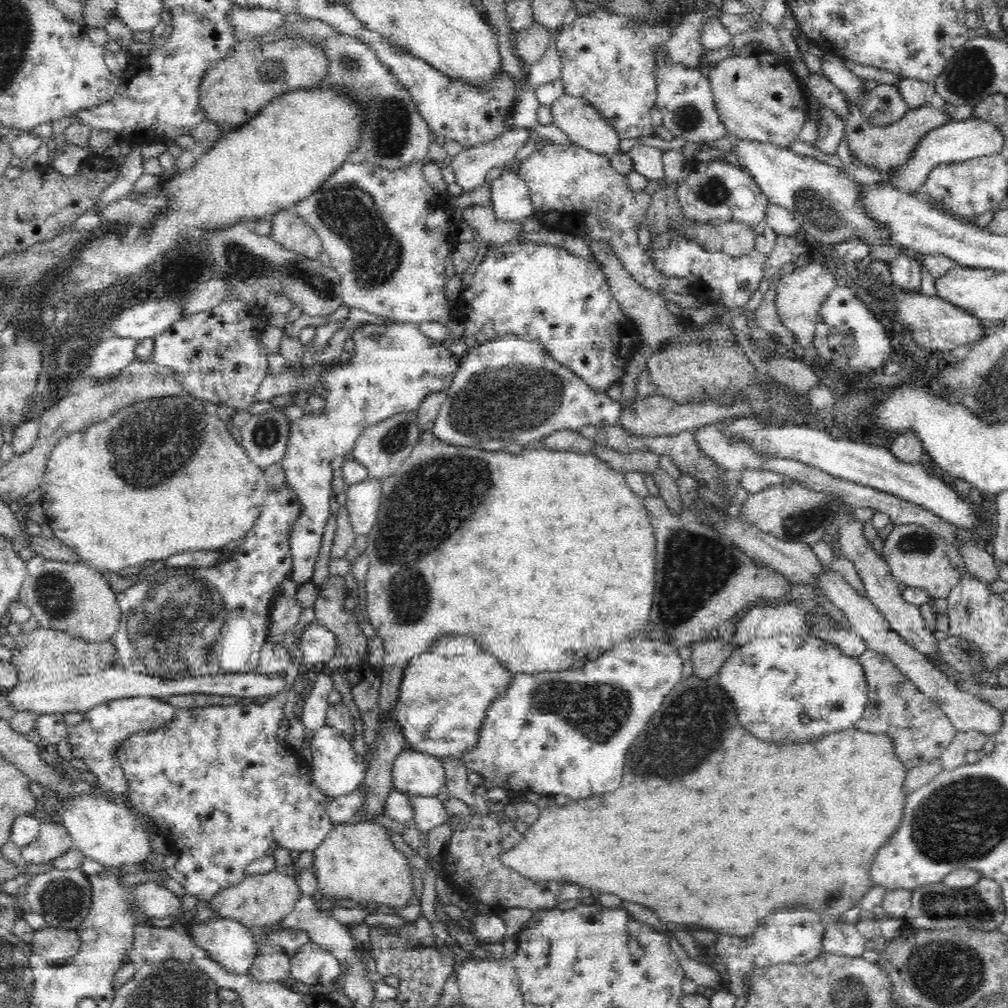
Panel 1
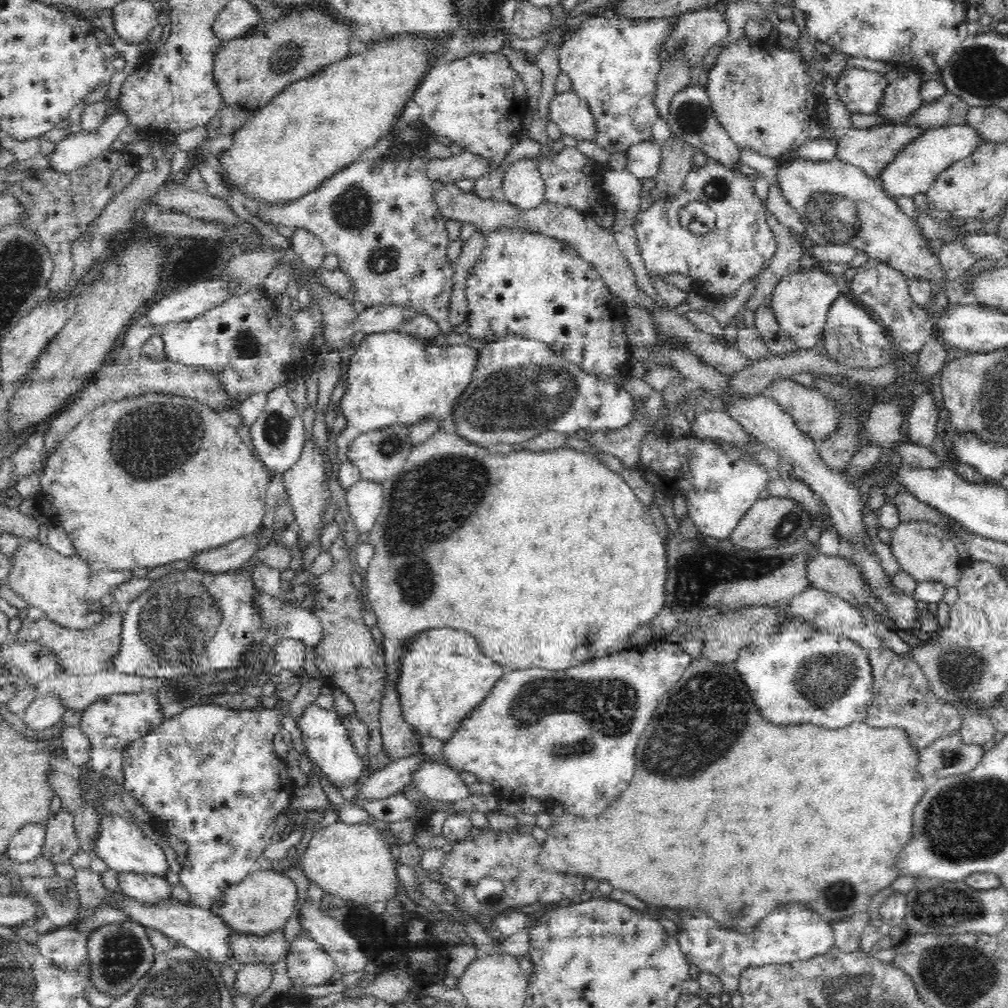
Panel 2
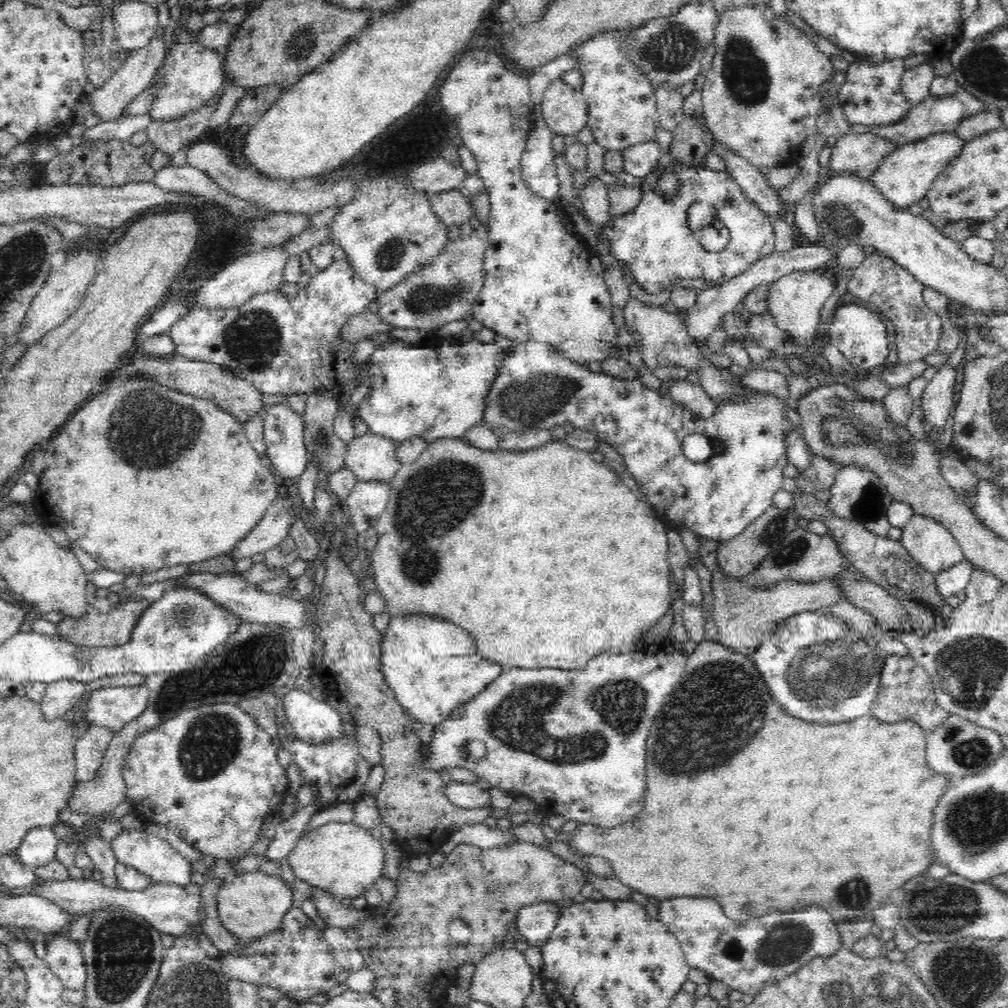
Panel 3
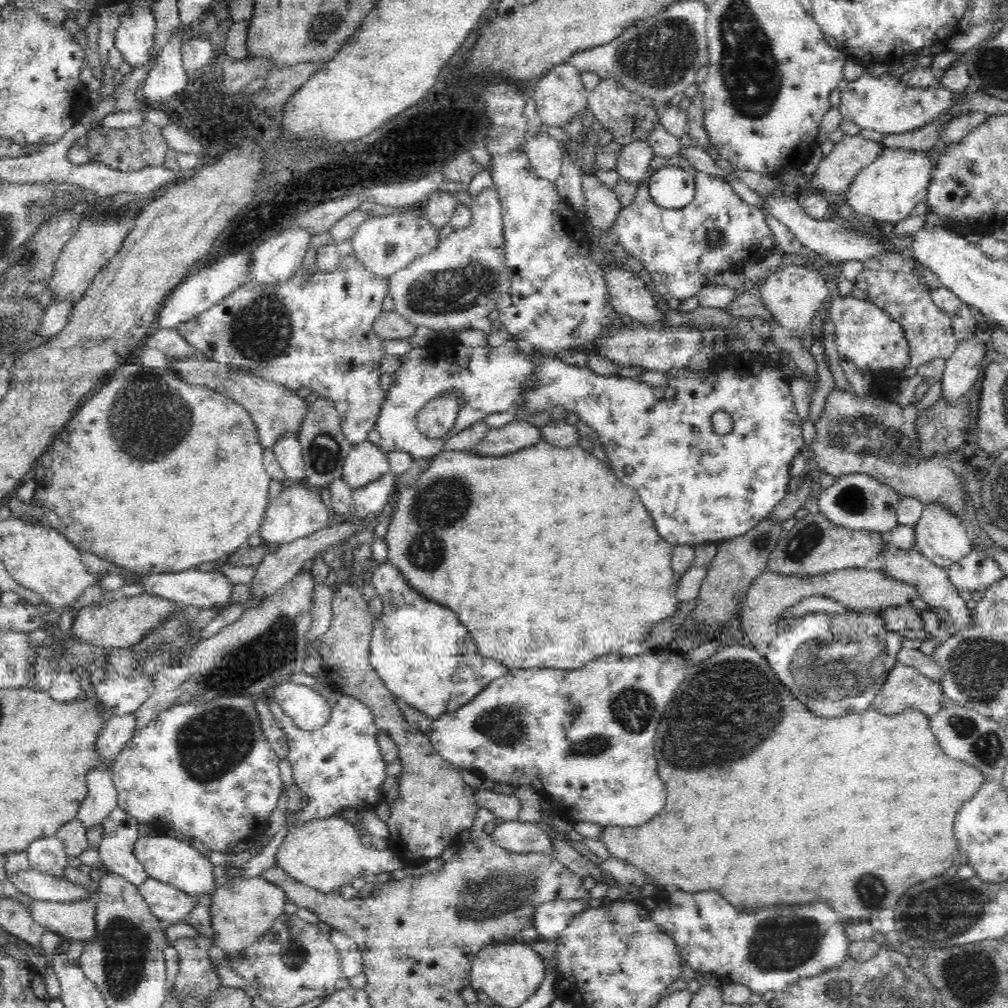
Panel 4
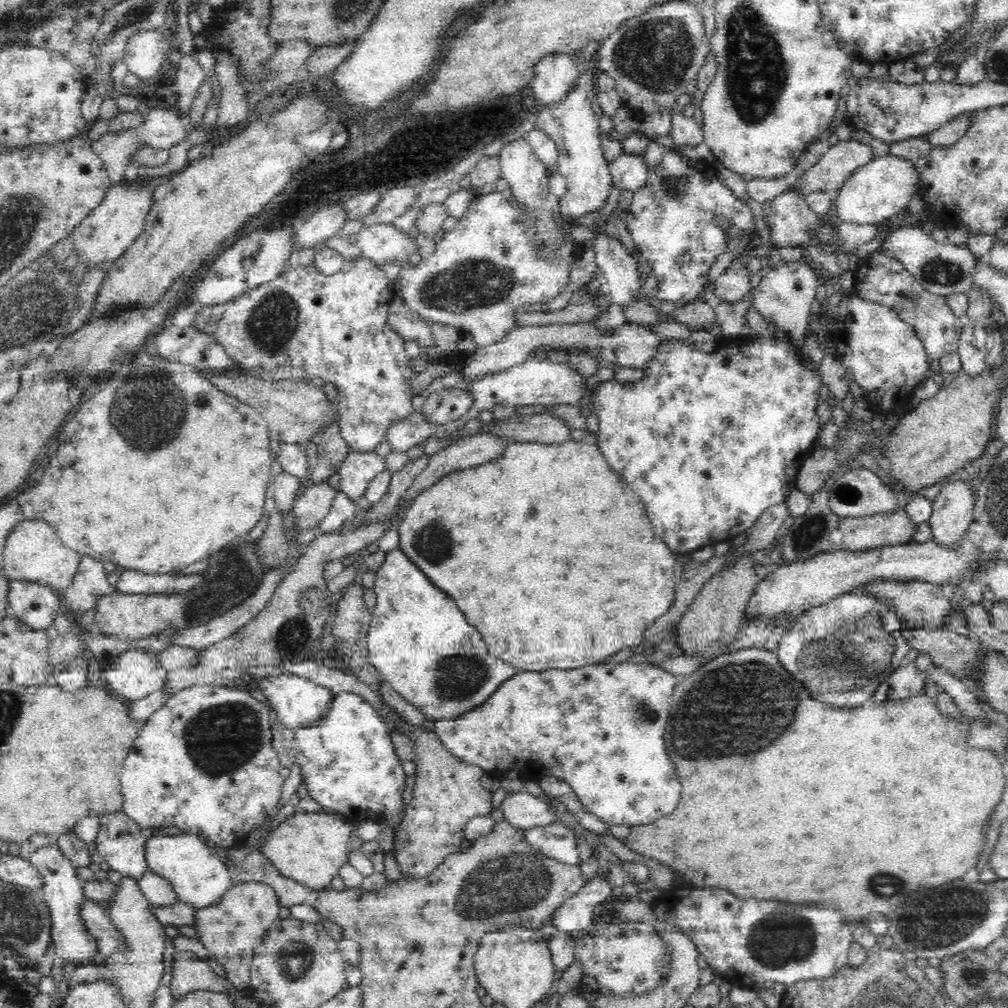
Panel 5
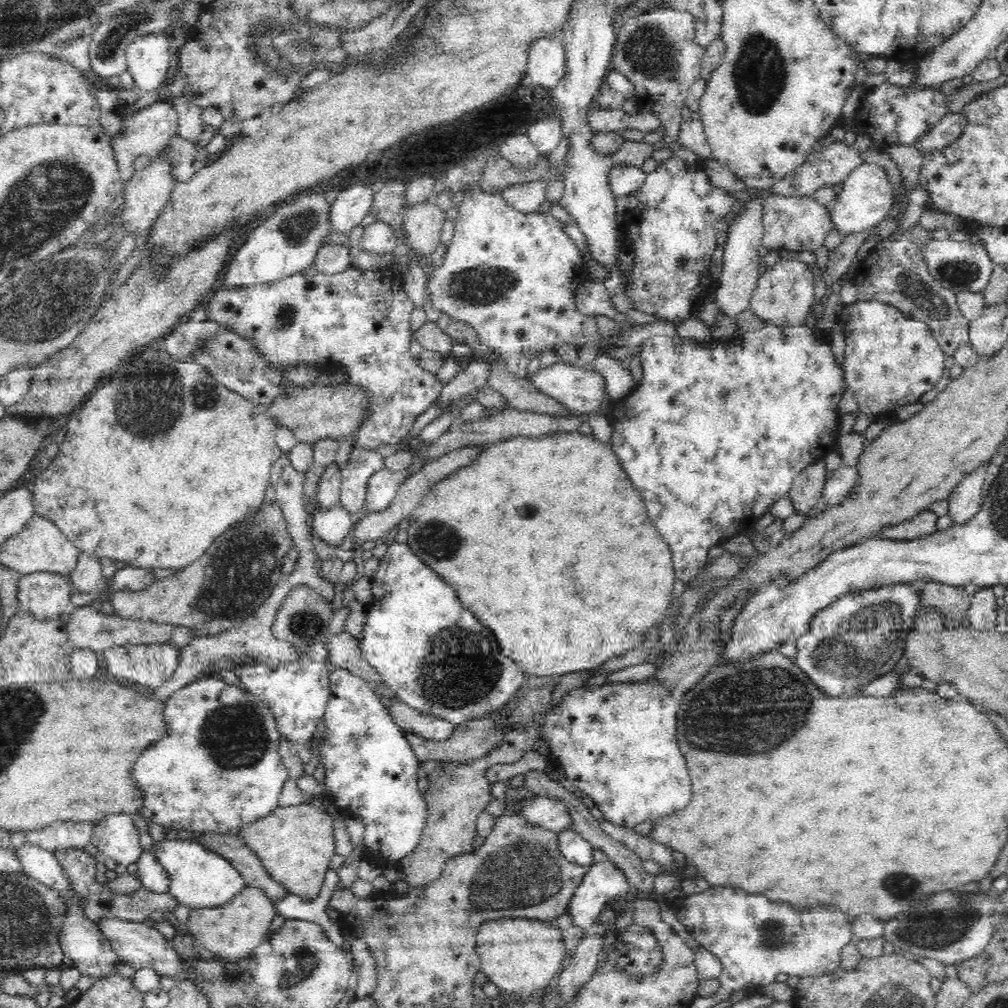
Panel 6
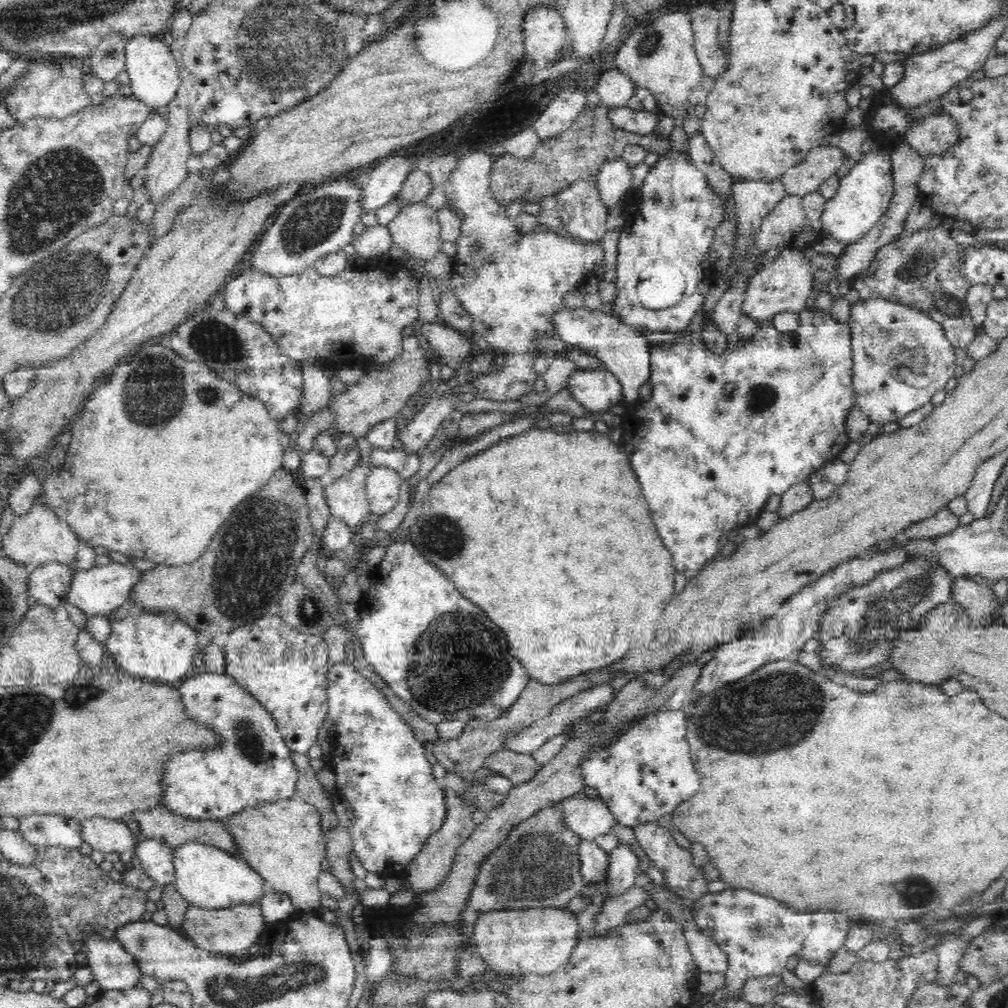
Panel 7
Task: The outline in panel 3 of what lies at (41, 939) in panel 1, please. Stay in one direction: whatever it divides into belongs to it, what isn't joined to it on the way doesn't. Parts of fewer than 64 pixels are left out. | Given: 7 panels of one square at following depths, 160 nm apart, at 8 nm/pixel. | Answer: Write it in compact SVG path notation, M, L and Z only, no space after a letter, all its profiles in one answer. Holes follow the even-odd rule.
M58 934L48 937L46 950L47 955L44 959L56 978L62 983L62 988L86 992L87 968L79 946L73 940L70 940L66 934Z

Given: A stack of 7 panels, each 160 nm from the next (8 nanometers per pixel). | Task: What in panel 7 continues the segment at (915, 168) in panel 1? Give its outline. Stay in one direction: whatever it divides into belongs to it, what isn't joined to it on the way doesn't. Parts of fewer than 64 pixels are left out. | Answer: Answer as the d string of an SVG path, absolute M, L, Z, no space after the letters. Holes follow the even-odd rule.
M873 148L844 175L836 194L830 197L819 216L822 234L830 234L847 245L858 242L885 214L894 198L891 151Z

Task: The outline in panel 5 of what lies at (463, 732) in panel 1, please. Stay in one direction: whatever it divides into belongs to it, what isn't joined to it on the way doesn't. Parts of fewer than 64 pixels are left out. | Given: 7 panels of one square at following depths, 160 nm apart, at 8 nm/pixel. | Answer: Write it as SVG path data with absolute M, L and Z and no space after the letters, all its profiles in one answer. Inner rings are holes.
M397 547L385 556L376 572L373 590L377 596L367 632L367 649L370 664L374 665L391 687L406 701L418 708L428 722L452 720L467 711L486 704L498 688L516 676L518 670L508 662L488 654L488 646L480 632L466 622L462 610L430 577Z

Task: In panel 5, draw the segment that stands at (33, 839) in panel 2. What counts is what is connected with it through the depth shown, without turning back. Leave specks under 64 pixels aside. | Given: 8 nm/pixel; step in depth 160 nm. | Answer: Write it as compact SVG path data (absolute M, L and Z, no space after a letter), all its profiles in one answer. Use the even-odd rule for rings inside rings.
M57 844L46 848L38 848L29 856L32 867L42 876L40 893L51 910L53 949L56 956L63 958L66 963L80 965L81 962L94 962L100 954L98 939L90 933L82 918L82 908L88 898L84 894L82 880L75 872L74 864L68 860Z

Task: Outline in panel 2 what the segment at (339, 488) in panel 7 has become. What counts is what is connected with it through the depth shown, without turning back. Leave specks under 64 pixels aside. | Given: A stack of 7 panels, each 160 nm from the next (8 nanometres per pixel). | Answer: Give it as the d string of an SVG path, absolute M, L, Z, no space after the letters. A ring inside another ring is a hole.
M393 426L360 433L348 446L346 453L350 461L360 471L362 480L382 483L391 476L397 475L406 464L411 453L411 442L409 441L410 426Z

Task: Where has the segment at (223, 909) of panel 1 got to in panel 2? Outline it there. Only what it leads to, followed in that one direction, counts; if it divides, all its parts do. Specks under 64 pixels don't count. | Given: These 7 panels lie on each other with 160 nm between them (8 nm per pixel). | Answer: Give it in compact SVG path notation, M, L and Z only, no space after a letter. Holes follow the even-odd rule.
M256 868L246 878L222 892L210 909L233 931L244 935L264 936L283 928L292 912L298 909L297 886L284 874Z

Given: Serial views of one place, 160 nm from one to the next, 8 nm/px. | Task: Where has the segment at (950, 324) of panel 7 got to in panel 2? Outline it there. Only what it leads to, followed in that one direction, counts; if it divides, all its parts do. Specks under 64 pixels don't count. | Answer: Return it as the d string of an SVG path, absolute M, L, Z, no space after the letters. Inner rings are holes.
M870 258L866 264L856 269L856 276L850 282L852 298L858 298L867 310L874 310L887 332L892 332L890 339L894 341L900 352L915 356L932 336L937 336L937 324L934 318L914 302L910 295L910 284L906 276L891 268L887 263Z

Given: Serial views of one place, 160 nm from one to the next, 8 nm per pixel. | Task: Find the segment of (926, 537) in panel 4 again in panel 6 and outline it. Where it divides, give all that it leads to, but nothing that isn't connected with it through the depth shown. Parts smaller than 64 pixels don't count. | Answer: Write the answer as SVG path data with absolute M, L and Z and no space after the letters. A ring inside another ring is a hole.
M986 465L970 472L948 496L948 516L954 525L962 525L980 512L982 508L982 492L986 482Z

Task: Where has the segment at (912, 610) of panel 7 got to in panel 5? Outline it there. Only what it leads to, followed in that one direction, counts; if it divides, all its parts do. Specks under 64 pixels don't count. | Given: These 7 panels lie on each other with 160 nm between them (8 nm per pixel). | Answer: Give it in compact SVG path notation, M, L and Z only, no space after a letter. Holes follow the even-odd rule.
M850 592L792 620L775 653L814 699L857 707L872 699L878 685L906 662L911 646L902 633L904 629L905 623L890 597Z

